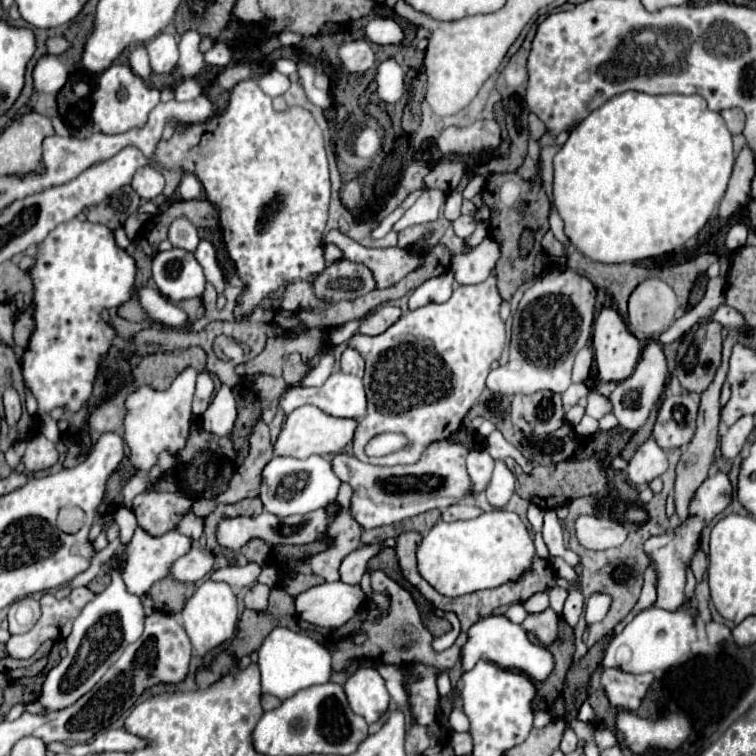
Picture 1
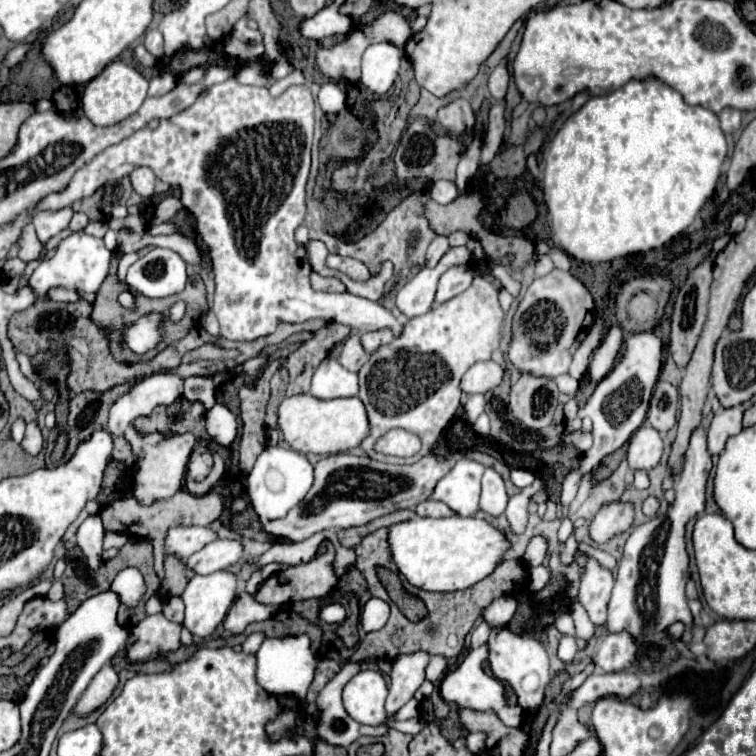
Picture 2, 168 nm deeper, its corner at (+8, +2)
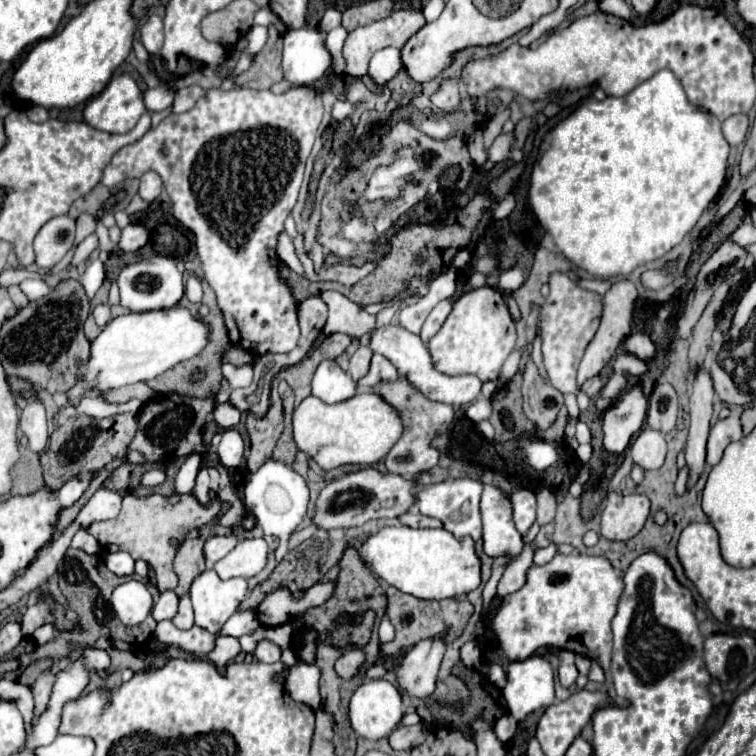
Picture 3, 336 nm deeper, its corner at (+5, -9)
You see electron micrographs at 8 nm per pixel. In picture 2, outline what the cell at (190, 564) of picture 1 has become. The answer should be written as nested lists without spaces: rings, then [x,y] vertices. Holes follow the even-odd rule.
[[[218,539],[198,553],[194,553],[186,563],[198,575],[210,575],[228,567],[234,567],[242,561],[242,543],[236,539]]]

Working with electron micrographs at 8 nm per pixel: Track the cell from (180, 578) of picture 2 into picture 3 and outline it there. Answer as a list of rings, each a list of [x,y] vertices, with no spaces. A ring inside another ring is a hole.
[[[187,538],[179,552],[175,554],[175,562],[173,568],[179,576],[179,584],[175,588],[175,594],[181,598],[189,592],[191,582],[205,572],[205,558],[203,558],[203,540],[193,540]]]

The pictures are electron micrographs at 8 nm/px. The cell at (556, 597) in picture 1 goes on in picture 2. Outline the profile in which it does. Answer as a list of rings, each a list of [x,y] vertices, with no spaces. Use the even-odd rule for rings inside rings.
[[[538,565],[538,567],[530,567],[528,569],[528,589],[530,591],[540,591],[546,587],[550,579],[550,573],[544,565]]]

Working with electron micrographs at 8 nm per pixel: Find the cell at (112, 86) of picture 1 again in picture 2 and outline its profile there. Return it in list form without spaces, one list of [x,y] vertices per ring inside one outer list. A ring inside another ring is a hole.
[[[112,61],[98,77],[94,77],[86,85],[84,95],[80,99],[80,107],[94,125],[102,125],[102,127],[116,125],[122,119],[136,113],[136,109],[140,109],[142,101],[146,99],[146,91],[148,91],[148,81],[134,67],[122,61]]]

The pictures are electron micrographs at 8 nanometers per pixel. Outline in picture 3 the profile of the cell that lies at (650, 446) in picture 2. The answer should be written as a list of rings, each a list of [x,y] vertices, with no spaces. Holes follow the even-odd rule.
[[[645,426],[629,450],[631,450],[631,458],[637,466],[641,466],[643,470],[659,470],[663,466],[665,454],[667,454],[665,436],[661,432],[655,432],[653,428]]]

